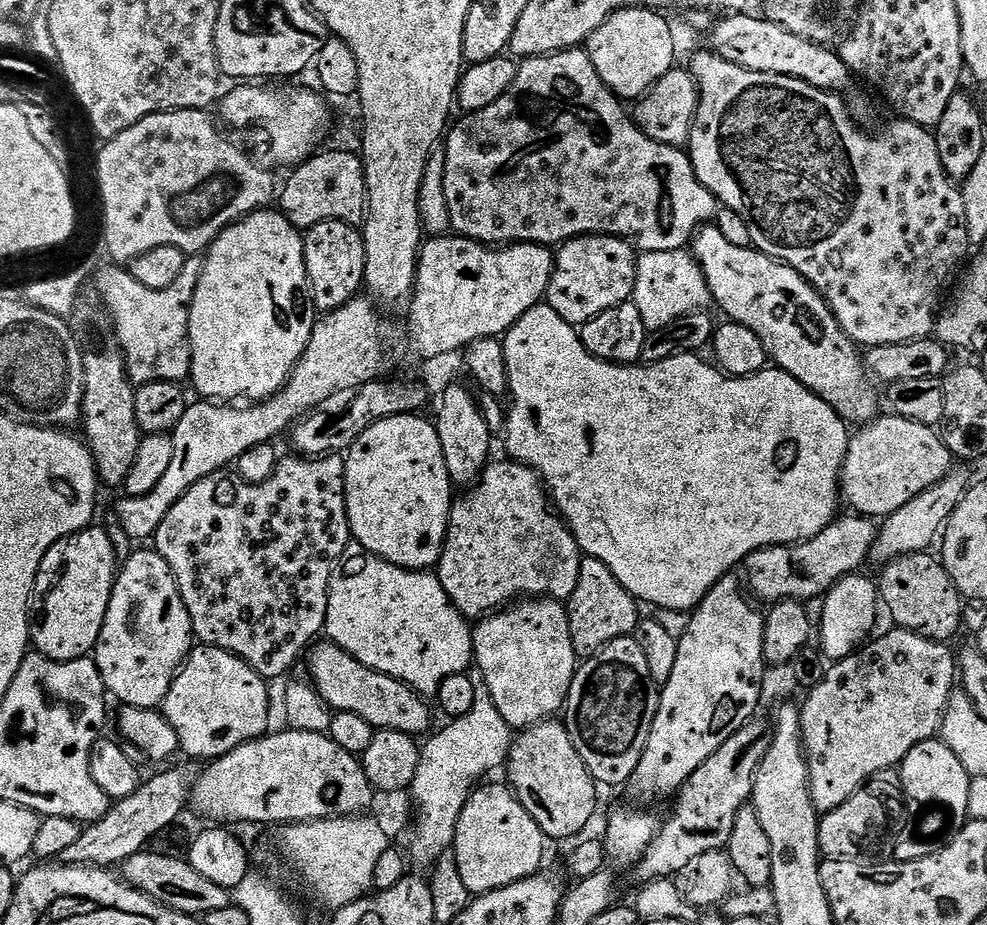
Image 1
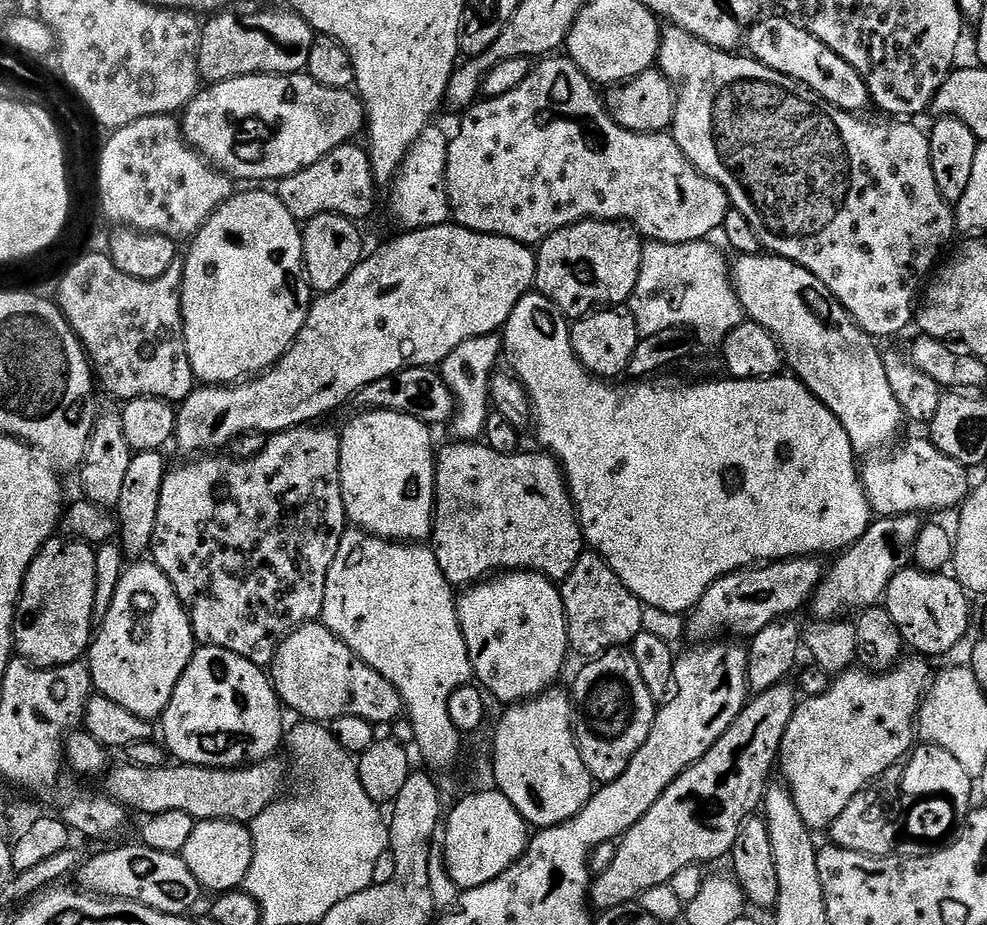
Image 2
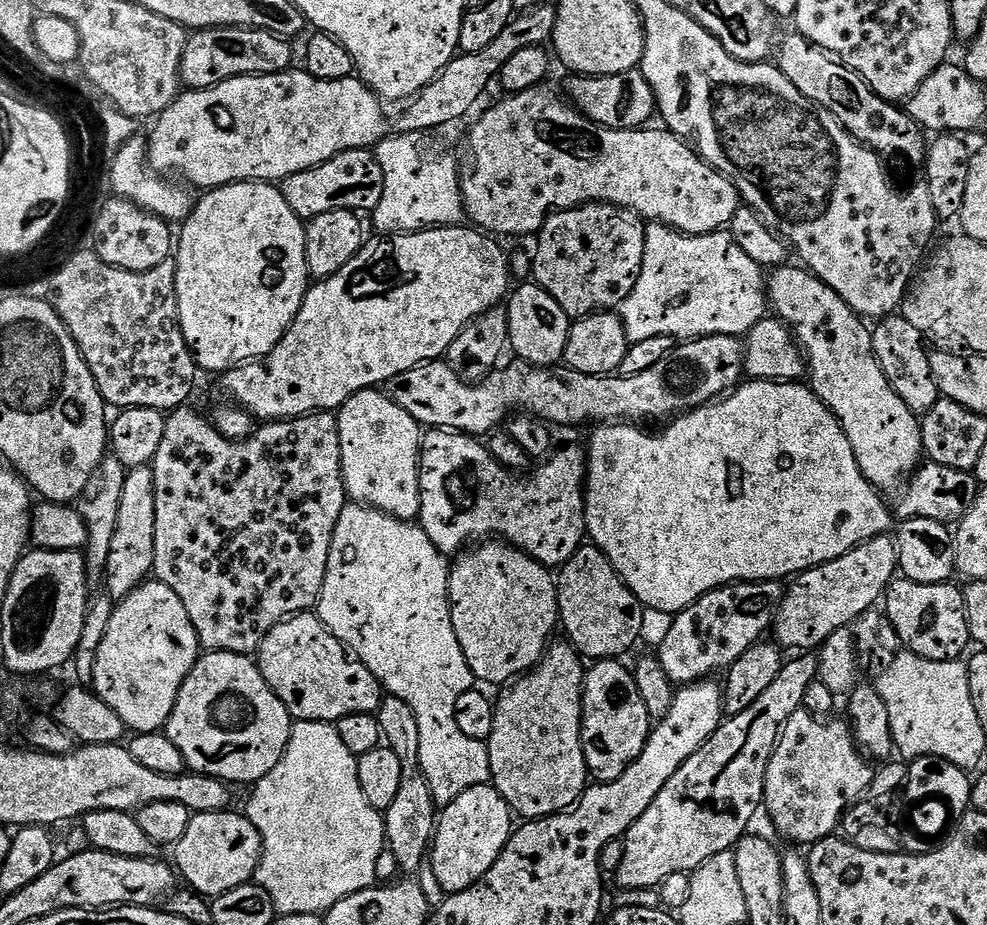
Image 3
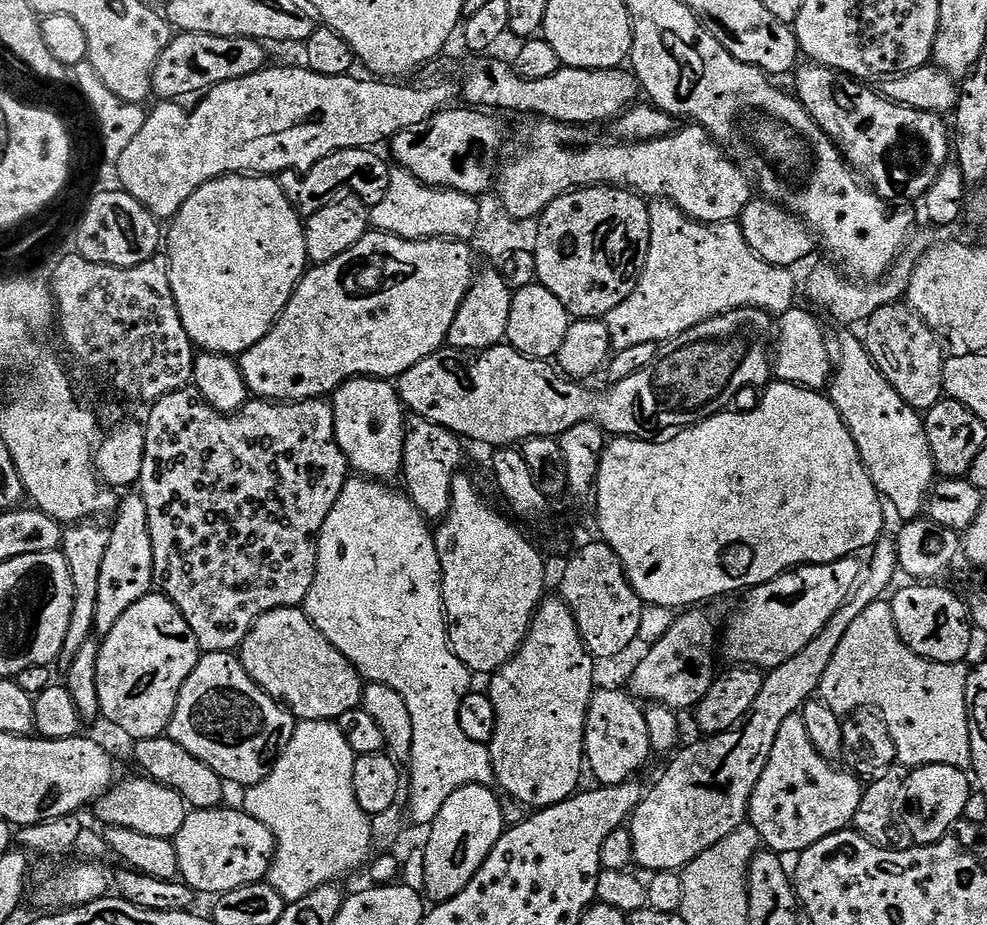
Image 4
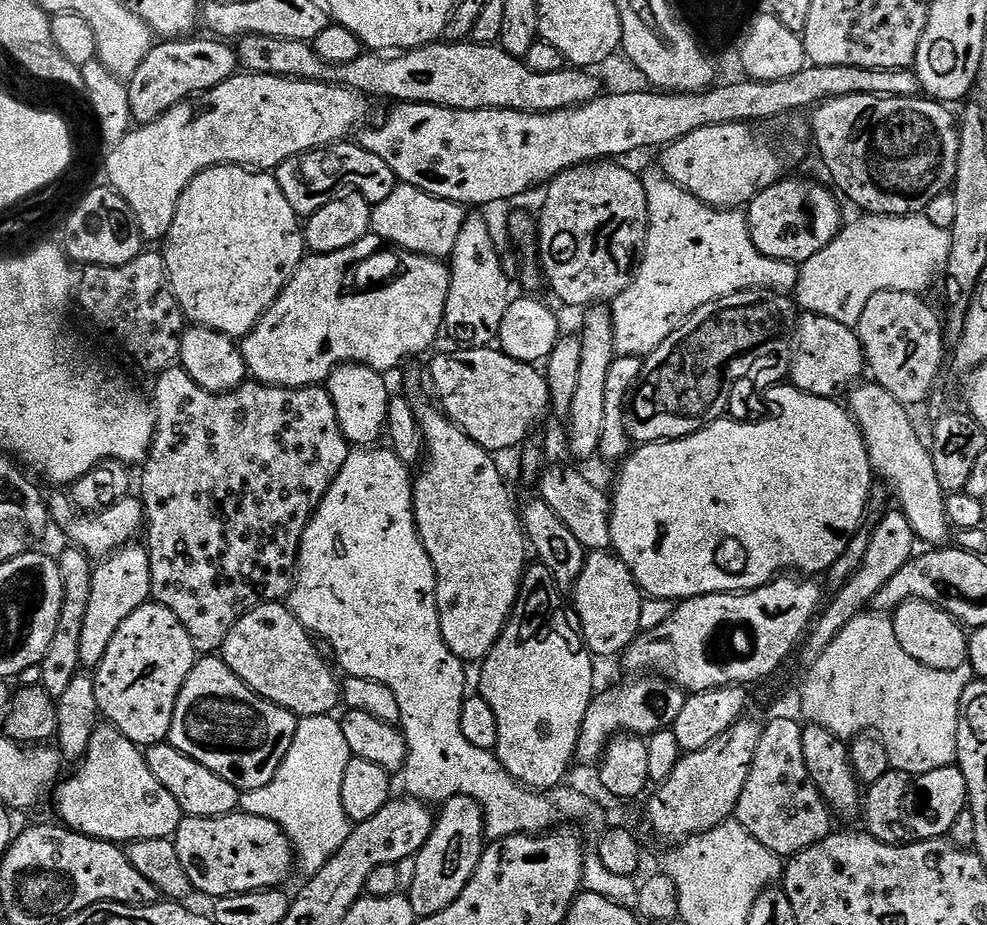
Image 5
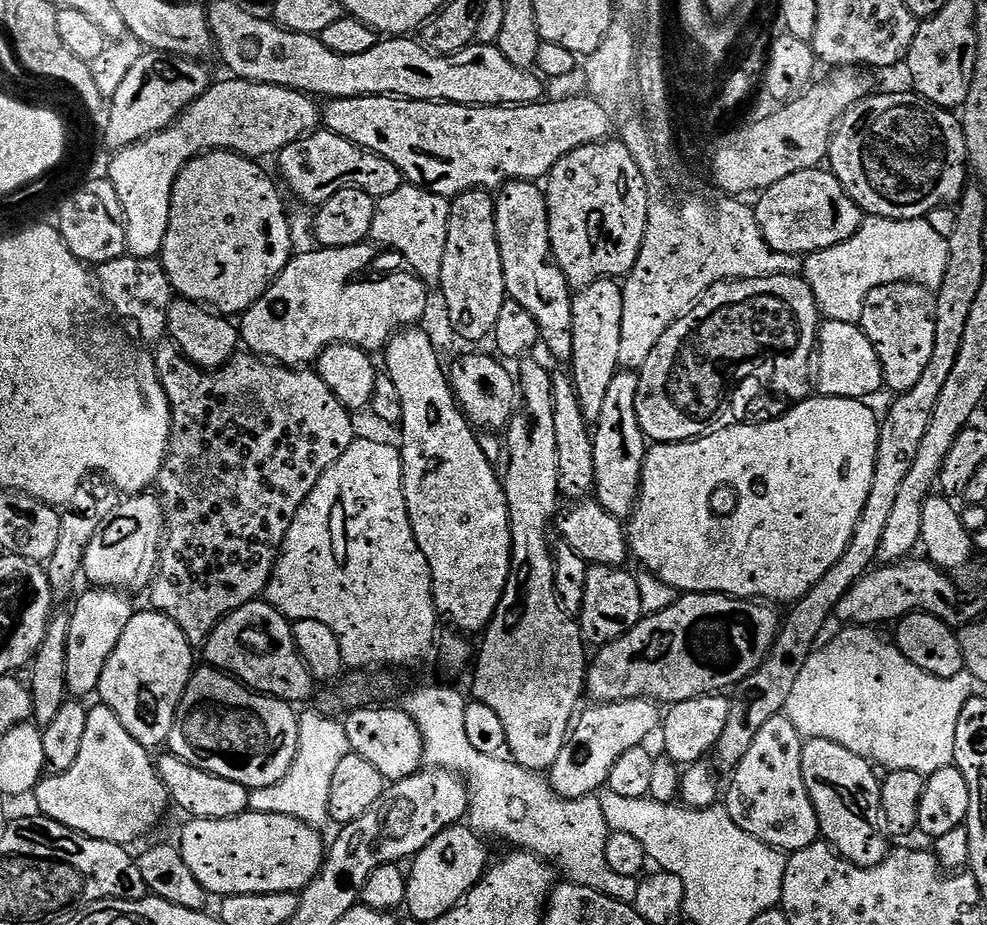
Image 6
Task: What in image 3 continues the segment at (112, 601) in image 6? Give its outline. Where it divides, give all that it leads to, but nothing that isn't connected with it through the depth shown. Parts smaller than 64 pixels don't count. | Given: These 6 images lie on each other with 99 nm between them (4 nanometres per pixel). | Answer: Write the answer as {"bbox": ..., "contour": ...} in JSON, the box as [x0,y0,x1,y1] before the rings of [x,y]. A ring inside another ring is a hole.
{"bbox":[103,467,154,602],"contour":[[[151,467],[130,468],[126,482],[122,482],[122,503],[118,510],[118,526],[114,530],[114,542],[110,542],[110,558],[104,571],[103,587],[113,601],[119,602],[145,583],[154,572],[154,474]]]}

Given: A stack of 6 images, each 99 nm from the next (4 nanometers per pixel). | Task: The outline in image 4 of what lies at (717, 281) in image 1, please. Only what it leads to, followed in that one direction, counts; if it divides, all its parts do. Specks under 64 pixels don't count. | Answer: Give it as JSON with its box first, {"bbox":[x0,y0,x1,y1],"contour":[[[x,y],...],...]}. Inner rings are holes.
{"bbox":[830,336,938,521],"contour":[[[848,336],[841,342],[838,367],[830,381],[830,399],[832,405],[840,411],[844,425],[850,430],[856,448],[860,451],[860,460],[864,463],[877,492],[890,505],[891,511],[893,508],[901,516],[901,521],[917,519],[925,511],[926,497],[938,476],[930,442],[926,438],[924,421],[921,413],[906,403],[898,394],[898,390],[894,390],[894,386],[880,373],[863,339],[855,340],[854,337]]]}

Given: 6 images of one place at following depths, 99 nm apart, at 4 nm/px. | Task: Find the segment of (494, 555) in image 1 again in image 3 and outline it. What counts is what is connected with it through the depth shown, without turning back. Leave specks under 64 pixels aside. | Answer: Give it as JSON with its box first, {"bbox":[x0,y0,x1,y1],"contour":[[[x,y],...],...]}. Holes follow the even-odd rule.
{"bbox":[418,430,586,570],"contour":[[[428,430],[423,433],[420,441],[420,514],[418,523],[420,529],[426,534],[426,538],[430,538],[430,542],[434,542],[434,546],[446,558],[455,557],[457,554],[463,553],[464,548],[468,544],[468,540],[476,540],[475,542],[484,542],[489,538],[499,538],[501,541],[507,542],[513,548],[518,548],[525,552],[527,556],[533,556],[537,562],[544,565],[549,570],[559,569],[561,566],[578,551],[585,543],[586,529],[584,526],[584,490],[586,487],[586,452],[583,447],[580,448],[576,444],[568,444],[565,448],[560,448],[551,453],[541,463],[541,468],[533,474],[529,480],[515,480],[513,473],[509,469],[503,468],[499,462],[492,457],[487,447],[477,437],[469,436],[463,432],[454,432],[451,430]]]}

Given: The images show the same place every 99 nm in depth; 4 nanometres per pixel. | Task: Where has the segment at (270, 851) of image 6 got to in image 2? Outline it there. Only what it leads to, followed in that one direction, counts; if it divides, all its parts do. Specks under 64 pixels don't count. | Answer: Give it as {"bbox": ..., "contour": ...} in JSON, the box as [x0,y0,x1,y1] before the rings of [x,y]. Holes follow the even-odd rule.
{"bbox":[182,820,254,894],"contour":[[[202,820],[193,826],[193,833],[187,839],[182,851],[190,874],[198,878],[201,889],[212,891],[212,894],[223,894],[239,889],[250,870],[254,858],[252,830],[248,824],[236,820]]]}

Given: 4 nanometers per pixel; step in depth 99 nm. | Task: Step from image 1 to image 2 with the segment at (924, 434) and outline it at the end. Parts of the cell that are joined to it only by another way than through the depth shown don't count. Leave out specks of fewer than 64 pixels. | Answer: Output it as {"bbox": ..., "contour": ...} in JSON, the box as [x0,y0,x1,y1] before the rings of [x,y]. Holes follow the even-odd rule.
{"bbox":[862,439,970,517],"contour":[[[931,439],[908,440],[905,444],[895,445],[896,453],[893,456],[872,454],[862,464],[862,483],[864,493],[870,502],[873,513],[877,517],[885,516],[914,516],[924,512],[944,512],[947,508],[959,509],[968,499],[970,483],[968,484],[969,469],[962,467],[954,458],[946,458],[938,446],[932,444]]]}

